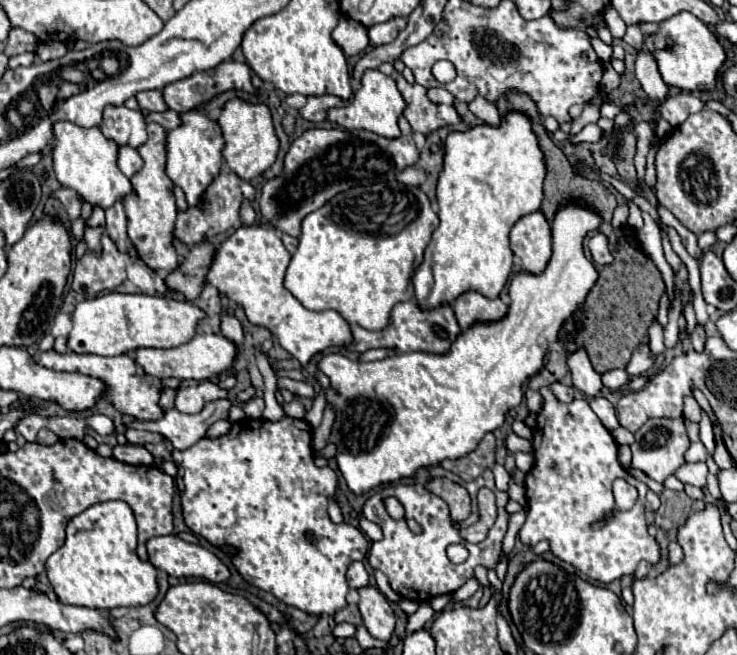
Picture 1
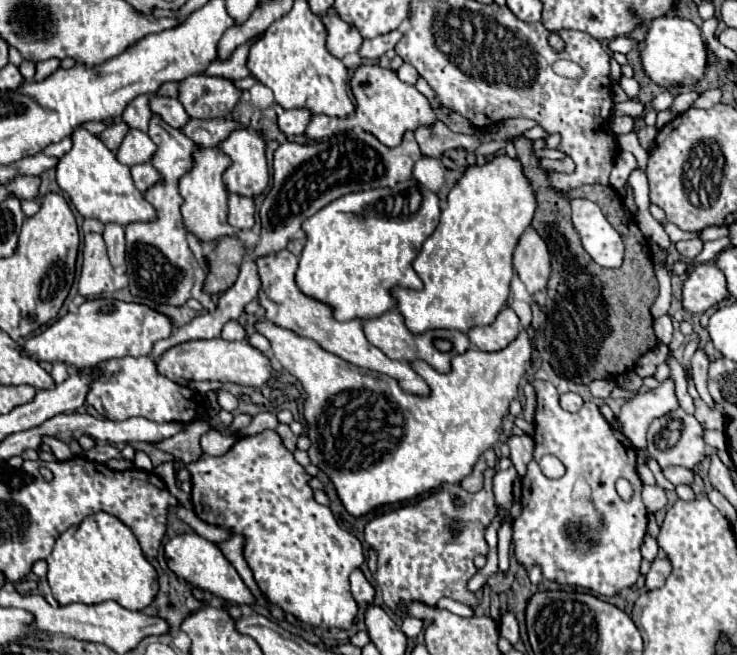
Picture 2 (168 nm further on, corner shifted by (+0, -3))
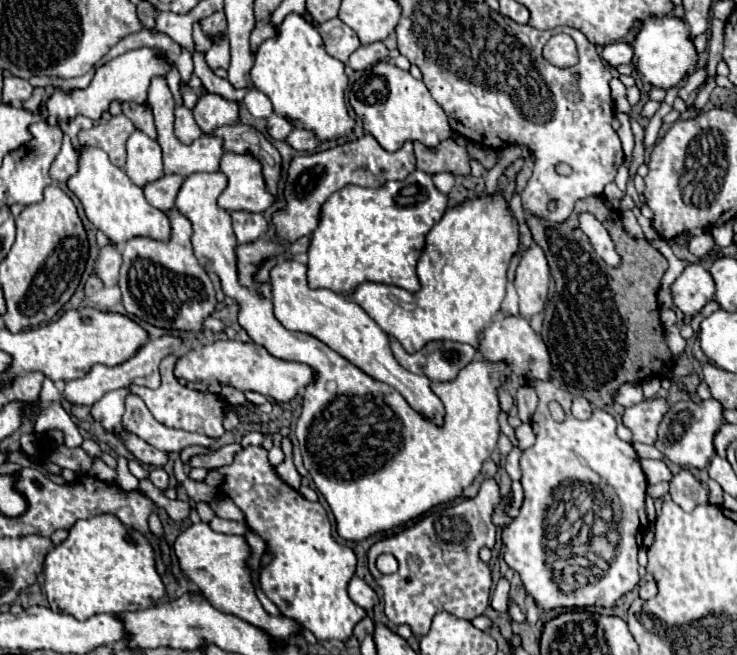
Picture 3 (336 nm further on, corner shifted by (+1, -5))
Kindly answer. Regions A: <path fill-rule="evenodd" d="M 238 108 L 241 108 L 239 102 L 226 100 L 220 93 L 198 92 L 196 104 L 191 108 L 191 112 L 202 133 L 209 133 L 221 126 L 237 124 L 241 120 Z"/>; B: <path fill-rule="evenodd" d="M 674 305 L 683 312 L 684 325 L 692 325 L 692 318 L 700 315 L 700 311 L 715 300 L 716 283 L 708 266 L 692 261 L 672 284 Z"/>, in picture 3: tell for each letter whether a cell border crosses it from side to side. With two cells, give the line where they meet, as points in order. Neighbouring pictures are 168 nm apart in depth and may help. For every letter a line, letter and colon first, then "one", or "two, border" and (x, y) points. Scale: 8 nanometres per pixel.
A: one
B: one

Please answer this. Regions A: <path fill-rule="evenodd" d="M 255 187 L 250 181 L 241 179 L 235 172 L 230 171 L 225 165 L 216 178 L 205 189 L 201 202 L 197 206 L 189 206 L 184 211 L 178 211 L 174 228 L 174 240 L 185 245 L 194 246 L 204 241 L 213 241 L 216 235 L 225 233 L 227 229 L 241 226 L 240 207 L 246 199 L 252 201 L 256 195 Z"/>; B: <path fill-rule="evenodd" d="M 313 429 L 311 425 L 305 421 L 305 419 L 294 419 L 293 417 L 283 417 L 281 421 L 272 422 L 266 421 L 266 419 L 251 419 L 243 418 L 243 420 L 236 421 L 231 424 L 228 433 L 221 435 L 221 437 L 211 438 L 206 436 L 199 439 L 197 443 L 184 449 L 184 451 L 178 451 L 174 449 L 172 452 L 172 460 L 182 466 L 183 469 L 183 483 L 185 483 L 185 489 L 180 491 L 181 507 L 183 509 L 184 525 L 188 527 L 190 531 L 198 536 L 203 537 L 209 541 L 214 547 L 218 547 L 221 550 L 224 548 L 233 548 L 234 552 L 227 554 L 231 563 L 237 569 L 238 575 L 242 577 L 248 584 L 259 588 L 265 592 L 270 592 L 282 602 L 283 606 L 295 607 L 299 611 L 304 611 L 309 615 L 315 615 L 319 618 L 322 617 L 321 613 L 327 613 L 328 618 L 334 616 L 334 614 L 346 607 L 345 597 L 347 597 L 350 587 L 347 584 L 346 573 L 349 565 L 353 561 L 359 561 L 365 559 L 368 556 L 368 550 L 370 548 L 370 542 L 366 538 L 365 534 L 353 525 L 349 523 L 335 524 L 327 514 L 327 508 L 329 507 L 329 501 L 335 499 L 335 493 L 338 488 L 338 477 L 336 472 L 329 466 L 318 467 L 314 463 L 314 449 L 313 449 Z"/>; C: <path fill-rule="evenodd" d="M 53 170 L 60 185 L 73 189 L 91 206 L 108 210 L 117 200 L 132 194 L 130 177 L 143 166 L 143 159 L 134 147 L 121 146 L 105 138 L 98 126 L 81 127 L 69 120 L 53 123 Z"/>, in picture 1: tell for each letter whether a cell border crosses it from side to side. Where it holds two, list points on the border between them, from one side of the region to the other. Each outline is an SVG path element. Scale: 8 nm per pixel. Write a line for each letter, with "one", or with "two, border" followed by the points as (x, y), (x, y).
A: one
B: one
C: two, border (118, 145), (116, 165), (129, 178)

